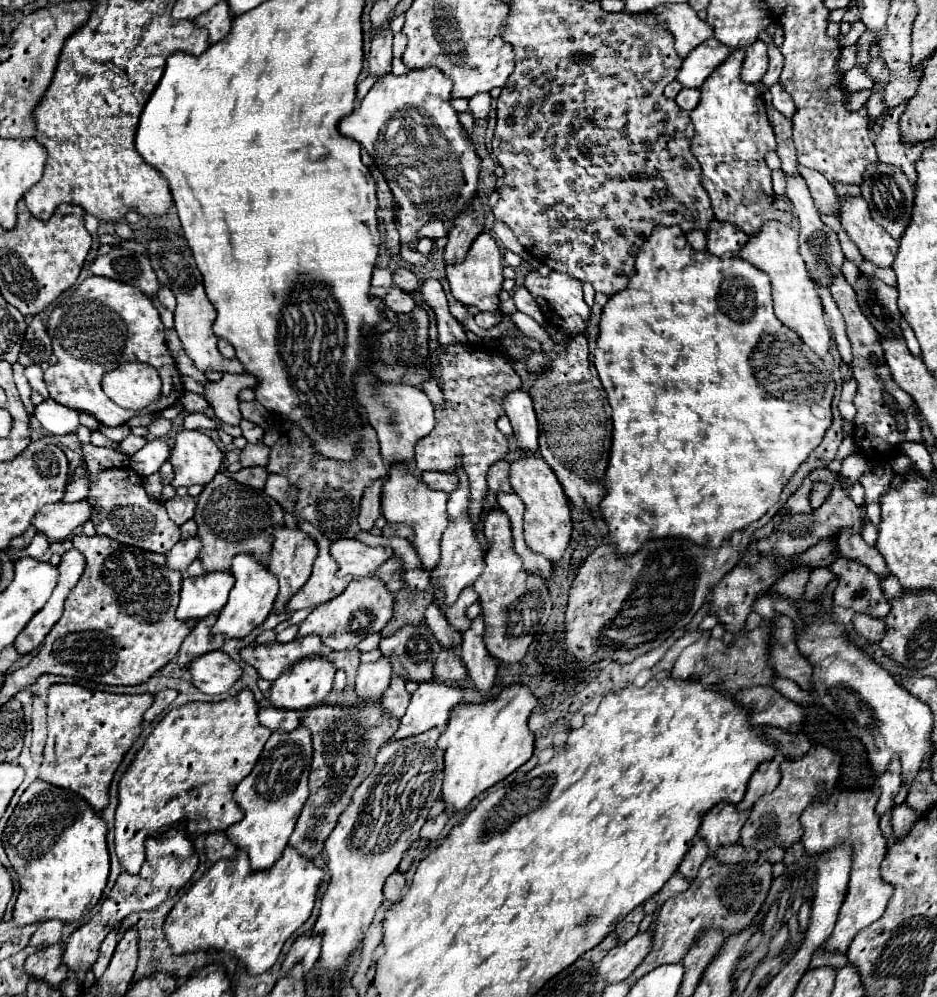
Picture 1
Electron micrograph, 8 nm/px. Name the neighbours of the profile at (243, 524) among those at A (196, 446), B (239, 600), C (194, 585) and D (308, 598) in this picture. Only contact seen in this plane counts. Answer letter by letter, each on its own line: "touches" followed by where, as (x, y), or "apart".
A: touches (212, 479)
B: touches (249, 555)
C: touches (217, 571)
D: apart

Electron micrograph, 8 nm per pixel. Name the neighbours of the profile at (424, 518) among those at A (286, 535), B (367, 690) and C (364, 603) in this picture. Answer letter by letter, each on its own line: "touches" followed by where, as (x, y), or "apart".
A: apart
B: apart
C: apart

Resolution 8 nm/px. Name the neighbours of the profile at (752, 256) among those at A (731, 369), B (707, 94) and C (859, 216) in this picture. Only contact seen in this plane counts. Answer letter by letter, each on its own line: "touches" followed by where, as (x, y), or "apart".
A: touches (773, 307)
B: touches (769, 220)
C: apart

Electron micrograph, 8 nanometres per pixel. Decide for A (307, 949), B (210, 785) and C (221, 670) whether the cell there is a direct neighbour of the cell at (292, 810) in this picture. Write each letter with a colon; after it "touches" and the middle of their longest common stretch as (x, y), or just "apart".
A: apart
B: touches (242, 779)
C: apart

